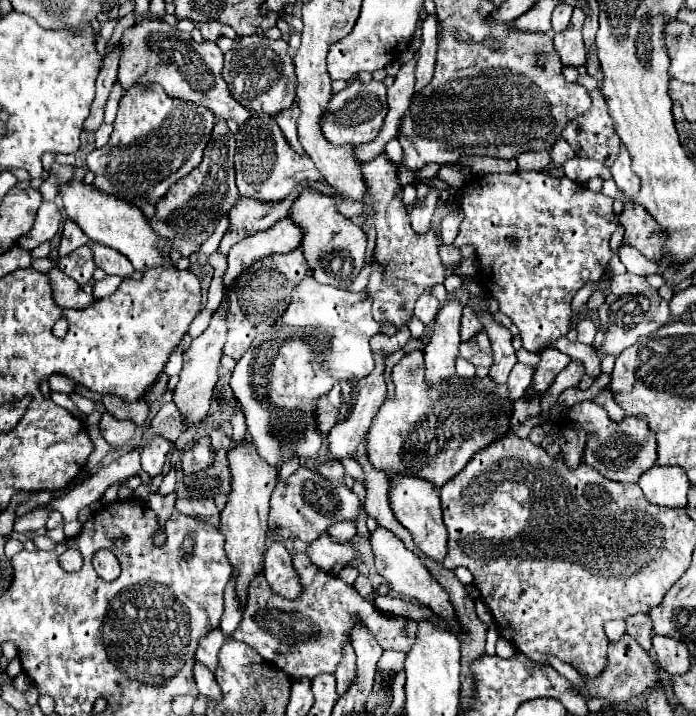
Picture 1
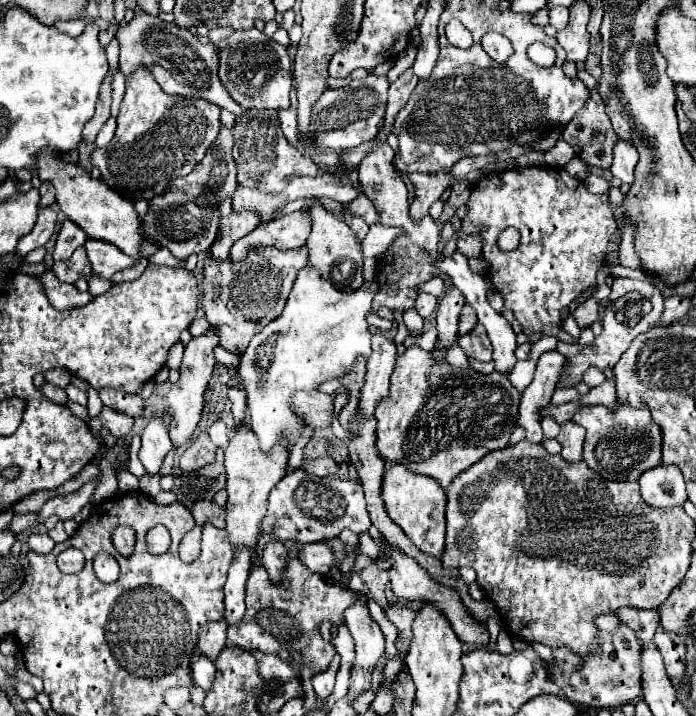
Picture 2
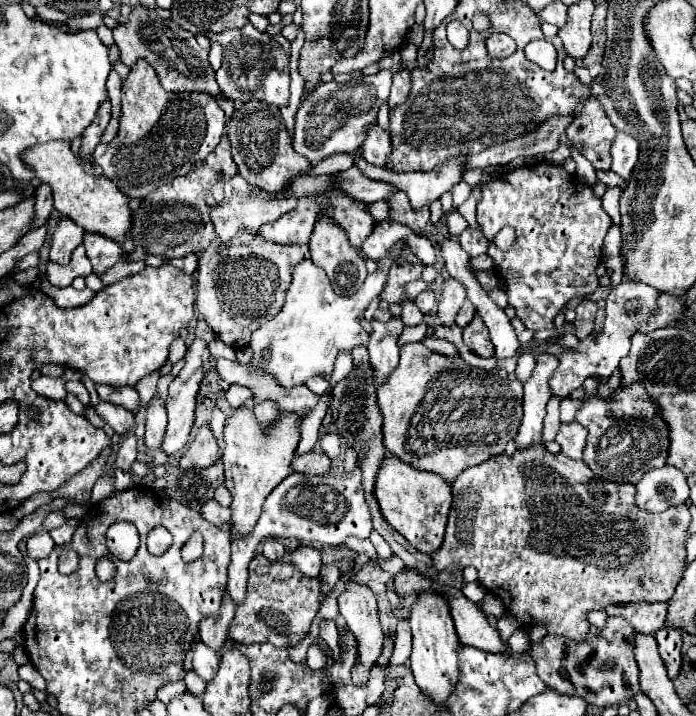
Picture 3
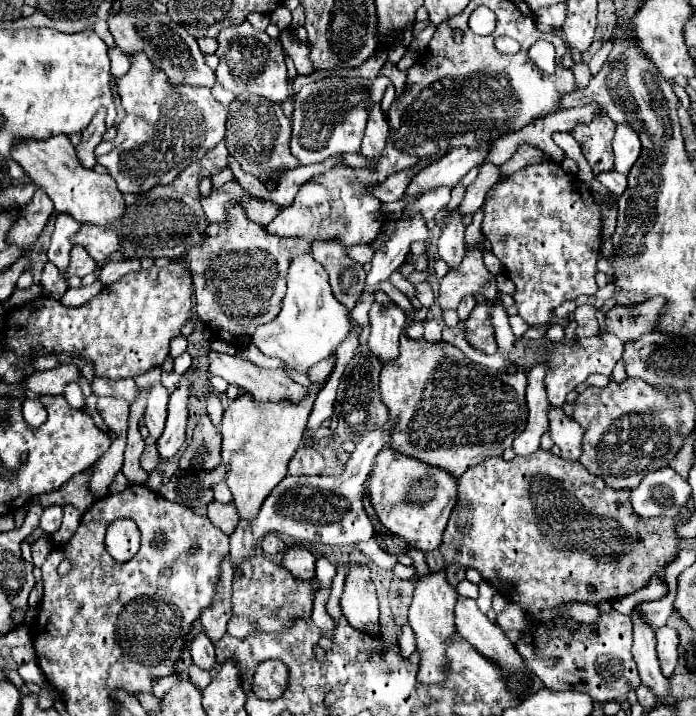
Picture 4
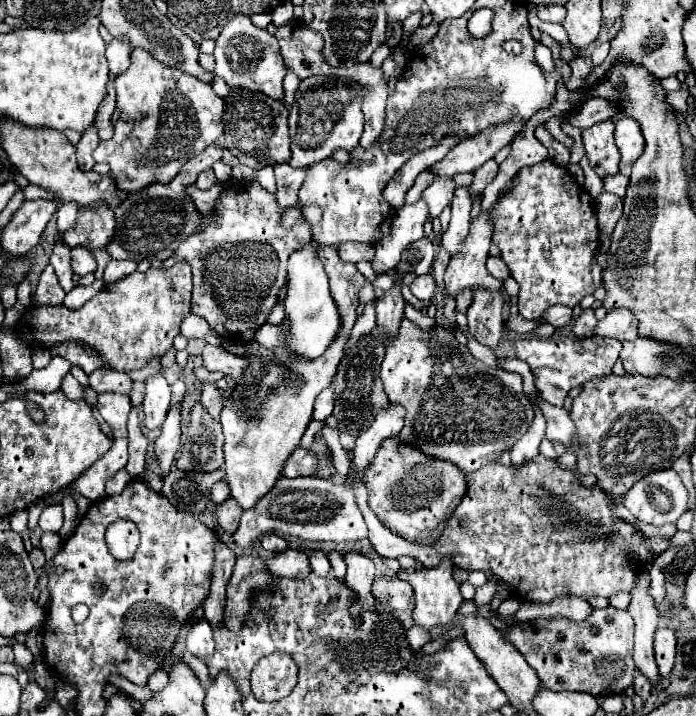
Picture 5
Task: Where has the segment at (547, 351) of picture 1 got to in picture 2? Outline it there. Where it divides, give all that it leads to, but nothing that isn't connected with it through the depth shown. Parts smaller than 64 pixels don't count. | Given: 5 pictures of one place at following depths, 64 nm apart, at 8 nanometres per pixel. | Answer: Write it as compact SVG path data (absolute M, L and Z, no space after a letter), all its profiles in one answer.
M544 352L536 364L534 380L530 386L522 392L520 400L520 414L518 414L518 424L526 428L526 440L530 442L542 442L542 428L540 428L540 418L538 410L542 406L550 404L550 398L556 390L556 380L566 364L566 358L556 352Z

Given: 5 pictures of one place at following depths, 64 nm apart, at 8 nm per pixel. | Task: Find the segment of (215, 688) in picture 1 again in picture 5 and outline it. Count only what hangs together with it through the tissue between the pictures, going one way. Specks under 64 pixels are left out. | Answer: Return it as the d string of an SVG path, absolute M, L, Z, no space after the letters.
M192 622L188 640L186 640L188 652L192 652L196 658L206 662L214 652L214 640L212 640L212 628L208 628L208 622Z

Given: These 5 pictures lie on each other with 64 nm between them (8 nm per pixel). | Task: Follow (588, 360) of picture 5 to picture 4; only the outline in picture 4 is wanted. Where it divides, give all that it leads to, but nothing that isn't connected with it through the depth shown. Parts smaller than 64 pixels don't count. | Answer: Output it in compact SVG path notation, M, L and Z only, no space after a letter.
M602 334L602 336L592 336L592 338L582 338L574 344L554 344L548 348L538 348L536 358L546 360L550 370L546 374L546 390L548 390L548 400L552 406L562 406L566 400L566 394L572 392L578 384L586 382L590 374L604 374L610 376L614 364L622 358L624 352L624 342L616 334Z

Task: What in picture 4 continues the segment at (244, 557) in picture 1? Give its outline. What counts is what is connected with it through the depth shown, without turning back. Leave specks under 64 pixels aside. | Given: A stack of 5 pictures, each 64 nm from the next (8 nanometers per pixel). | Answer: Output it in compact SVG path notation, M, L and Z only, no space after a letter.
M310 388L308 392L308 398L300 404L254 404L250 396L240 396L224 412L220 428L222 462L226 466L226 484L234 496L240 520L252 522L260 512L264 498L280 480L286 478L288 462L302 442L304 426L318 394L316 388Z

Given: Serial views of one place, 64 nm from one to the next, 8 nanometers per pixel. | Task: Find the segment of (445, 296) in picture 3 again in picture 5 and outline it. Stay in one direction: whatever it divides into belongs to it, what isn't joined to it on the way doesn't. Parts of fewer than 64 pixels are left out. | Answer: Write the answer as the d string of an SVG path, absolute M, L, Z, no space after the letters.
M484 212L472 220L472 230L460 254L454 254L446 268L444 286L448 298L456 298L464 288L486 288L490 292L502 288L502 282L486 270L491 239L492 226L488 224L488 212Z

